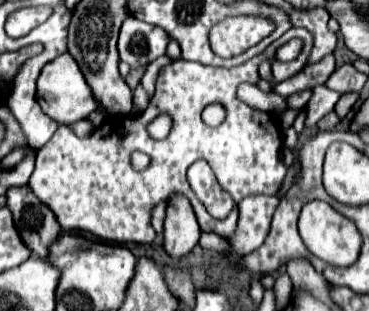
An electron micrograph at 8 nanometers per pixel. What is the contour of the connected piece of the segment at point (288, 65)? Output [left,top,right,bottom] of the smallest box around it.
[29,28,314,244]

